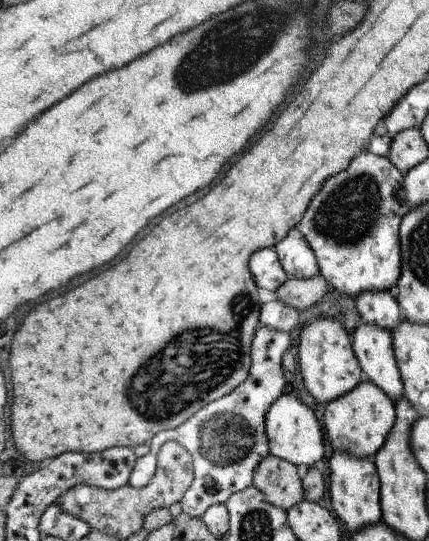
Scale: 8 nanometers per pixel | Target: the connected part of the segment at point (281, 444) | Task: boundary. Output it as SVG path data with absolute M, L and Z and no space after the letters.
M290 392L281 394L272 405L267 416L268 441L271 443L271 454L287 462L302 465L304 469L311 468L323 460L325 444L323 444L323 430L317 422L311 408L300 400L299 396Z

